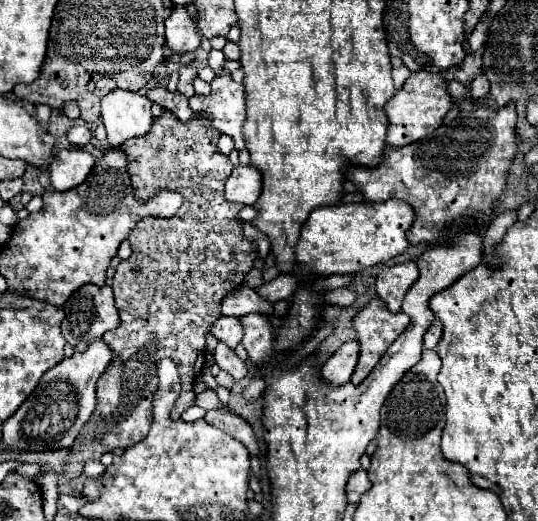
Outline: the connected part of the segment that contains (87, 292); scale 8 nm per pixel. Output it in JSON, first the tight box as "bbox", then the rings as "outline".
{"bbox":[61,286,119,344],"outline":[[[81,286],[65,304],[61,334],[71,344],[91,342],[119,326],[119,314],[109,286]]]}

